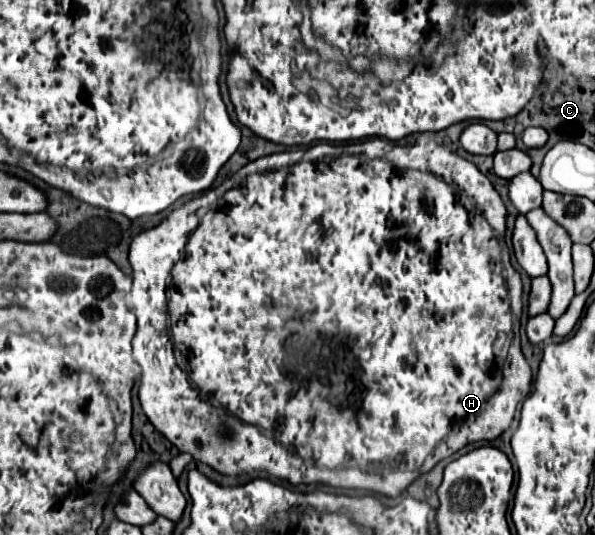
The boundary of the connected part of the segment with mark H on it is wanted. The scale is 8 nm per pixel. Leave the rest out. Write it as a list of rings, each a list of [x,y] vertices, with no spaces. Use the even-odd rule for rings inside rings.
[[[373,137],[365,143],[357,143],[357,147],[361,155],[349,153],[351,145],[319,143],[305,151],[283,151],[251,161],[239,173],[235,173],[231,189],[225,191],[225,183],[217,189],[209,189],[201,197],[177,207],[157,227],[139,233],[131,243],[129,261],[133,267],[133,291],[129,305],[137,317],[133,357],[143,369],[139,387],[139,401],[143,405],[143,411],[153,427],[161,435],[165,435],[181,453],[189,453],[195,461],[215,469],[225,477],[267,471],[273,477],[287,479],[295,487],[303,483],[321,483],[343,489],[365,489],[395,499],[411,481],[423,475],[419,473],[419,467],[425,463],[425,459],[427,469],[431,471],[439,461],[457,453],[471,441],[497,439],[503,431],[509,429],[519,401],[524,401],[533,390],[531,367],[521,351],[520,324],[518,320],[511,321],[511,312],[517,319],[522,313],[523,283],[519,273],[511,265],[510,250],[505,245],[507,209],[501,201],[501,195],[493,189],[491,181],[471,161],[449,151],[444,145],[400,146],[386,139]],[[335,241],[339,241],[339,257],[335,257]],[[335,269],[339,269],[339,285],[335,285]],[[347,469],[359,469],[363,477],[359,475],[359,479],[355,481],[353,471],[347,473]]]

